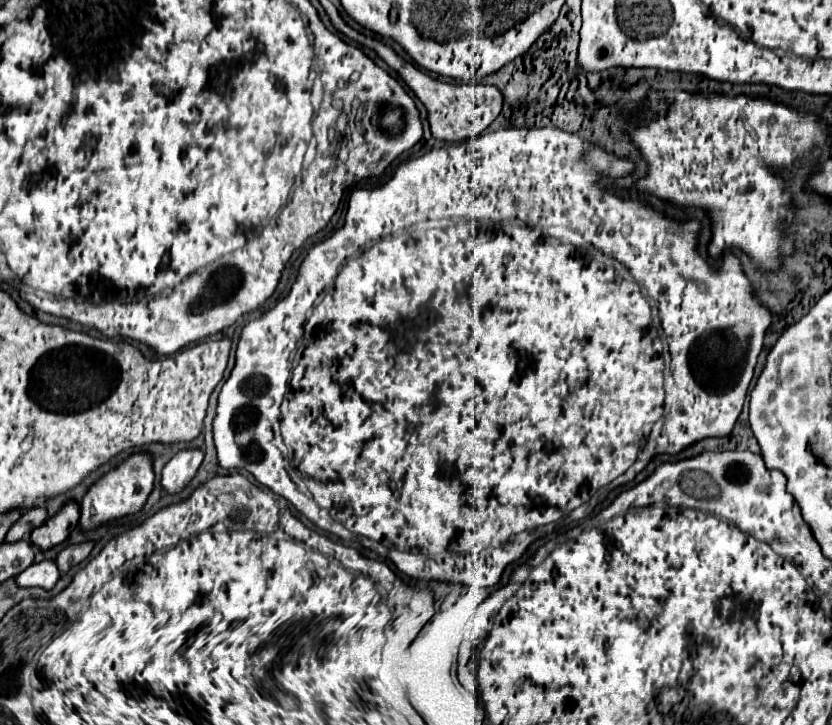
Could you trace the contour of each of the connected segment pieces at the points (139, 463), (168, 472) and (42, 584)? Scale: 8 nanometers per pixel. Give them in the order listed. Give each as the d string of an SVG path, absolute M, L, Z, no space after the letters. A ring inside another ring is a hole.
M148 454L132 456L128 462L118 466L114 472L108 472L94 486L90 486L88 494L82 498L82 504L80 504L80 528L90 530L92 526L102 526L118 518L140 512L142 506L146 504L146 498L152 492L152 484L154 484L152 458ZM92 512L96 512L94 518L92 518Z
M188 448L178 452L162 470L162 488L166 494L180 494L196 476L202 464L202 450Z
M44 560L40 564L34 564L26 568L20 576L16 576L16 584L20 588L42 588L52 590L60 578L60 572L56 570L56 564L52 560Z

